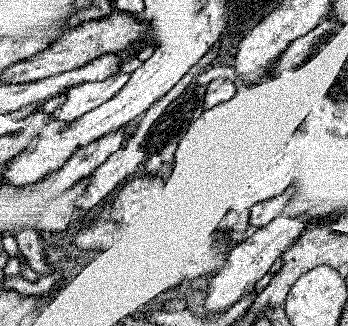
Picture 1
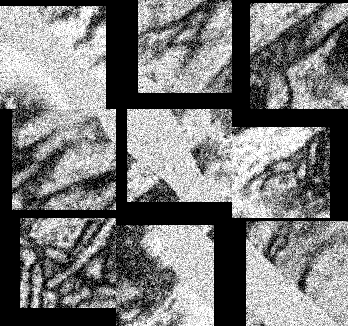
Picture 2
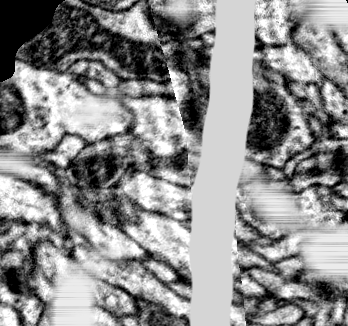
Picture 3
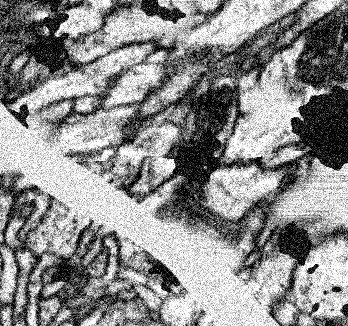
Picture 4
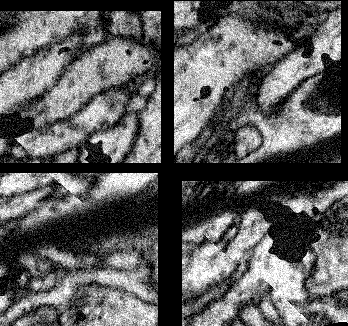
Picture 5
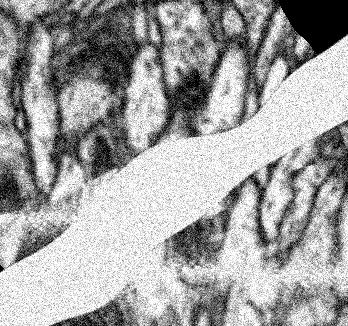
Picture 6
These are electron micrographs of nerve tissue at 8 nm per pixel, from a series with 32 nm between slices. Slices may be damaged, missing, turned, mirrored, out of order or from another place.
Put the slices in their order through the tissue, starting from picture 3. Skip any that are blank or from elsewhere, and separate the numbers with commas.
3, 4, 2, 6, 5, 1

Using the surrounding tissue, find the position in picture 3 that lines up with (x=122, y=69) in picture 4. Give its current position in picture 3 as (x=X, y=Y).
(x=113, y=264)

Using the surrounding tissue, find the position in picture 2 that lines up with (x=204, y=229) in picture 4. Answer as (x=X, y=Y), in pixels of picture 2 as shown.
(x=143, y=279)

